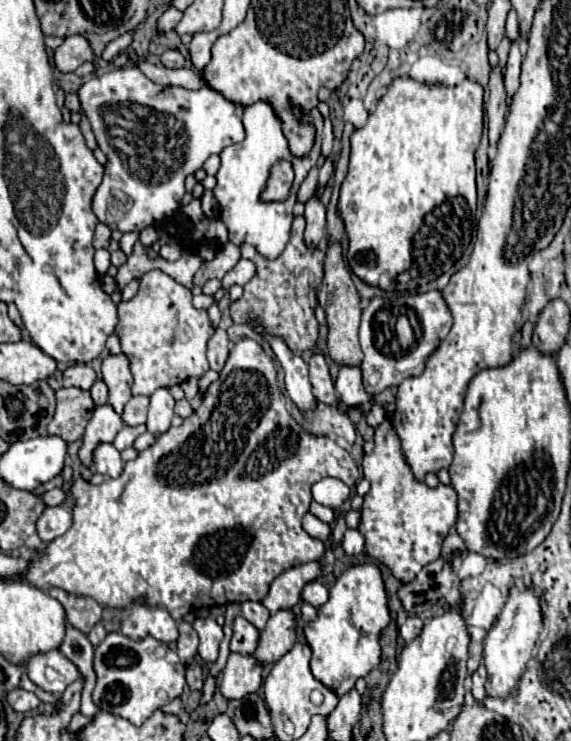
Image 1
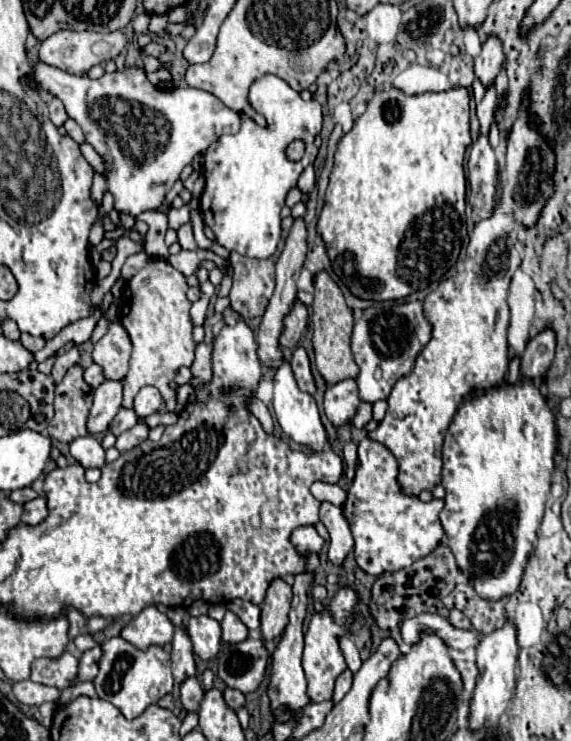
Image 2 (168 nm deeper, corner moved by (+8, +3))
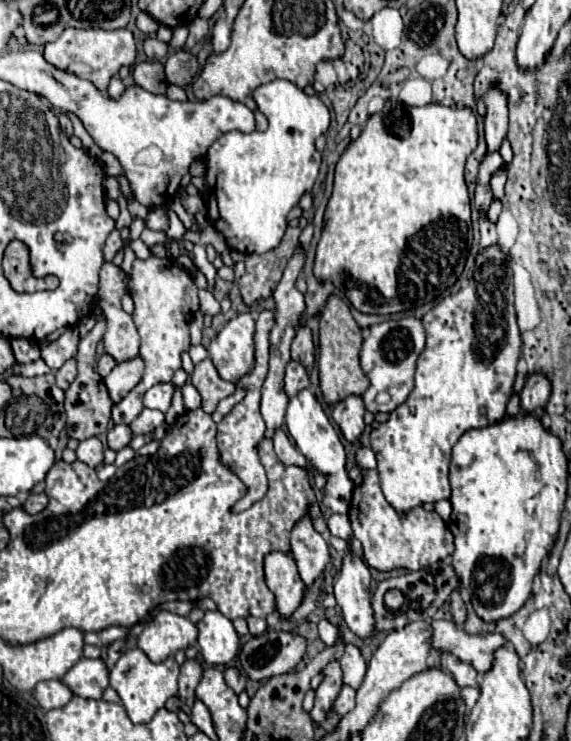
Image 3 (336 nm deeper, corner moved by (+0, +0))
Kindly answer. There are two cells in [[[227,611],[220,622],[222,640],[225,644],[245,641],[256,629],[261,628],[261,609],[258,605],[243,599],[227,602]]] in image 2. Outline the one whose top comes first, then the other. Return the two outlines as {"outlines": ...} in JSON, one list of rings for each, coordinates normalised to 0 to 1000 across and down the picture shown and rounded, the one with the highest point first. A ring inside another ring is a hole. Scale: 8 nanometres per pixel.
{"outlines":[[[[410,808],[398,812],[396,818],[398,823],[419,833],[422,841],[427,841],[438,853],[445,853],[445,849],[448,853],[455,852],[457,822],[452,816],[426,808]]],[[[398,823],[385,839],[389,848],[389,864],[394,869],[420,868],[429,865],[440,856],[417,831]]]]}

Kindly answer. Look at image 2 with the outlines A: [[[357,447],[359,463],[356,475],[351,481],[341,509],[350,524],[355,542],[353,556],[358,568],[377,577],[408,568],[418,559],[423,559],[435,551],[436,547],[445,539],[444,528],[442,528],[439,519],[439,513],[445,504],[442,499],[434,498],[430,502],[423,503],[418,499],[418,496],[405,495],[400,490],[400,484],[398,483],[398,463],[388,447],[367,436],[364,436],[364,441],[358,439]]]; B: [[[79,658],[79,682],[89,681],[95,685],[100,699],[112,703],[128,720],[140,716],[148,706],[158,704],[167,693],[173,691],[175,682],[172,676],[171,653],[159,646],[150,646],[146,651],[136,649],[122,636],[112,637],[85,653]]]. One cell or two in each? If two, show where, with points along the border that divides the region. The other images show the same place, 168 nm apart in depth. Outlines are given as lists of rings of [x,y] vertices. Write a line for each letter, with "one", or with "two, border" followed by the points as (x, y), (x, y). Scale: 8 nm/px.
A: one
B: two, border (101, 645), (102, 653), (98, 661), (98, 669), (92, 680)

